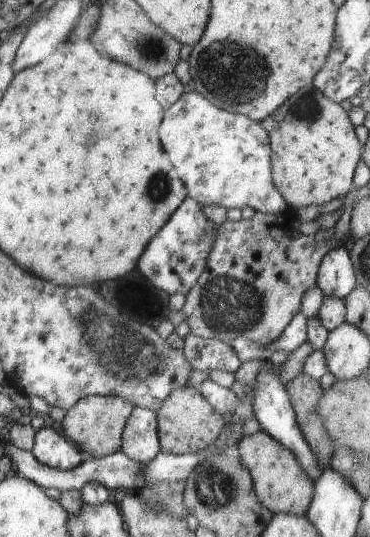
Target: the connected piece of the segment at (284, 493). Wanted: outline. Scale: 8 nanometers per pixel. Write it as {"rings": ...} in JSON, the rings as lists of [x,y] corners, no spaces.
{"rings":[[[259,430],[255,435],[243,436],[235,450],[253,479],[257,500],[266,509],[274,515],[306,515],[314,495],[314,482],[303,471],[297,457],[291,453],[291,449],[287,449],[266,432]]]}

